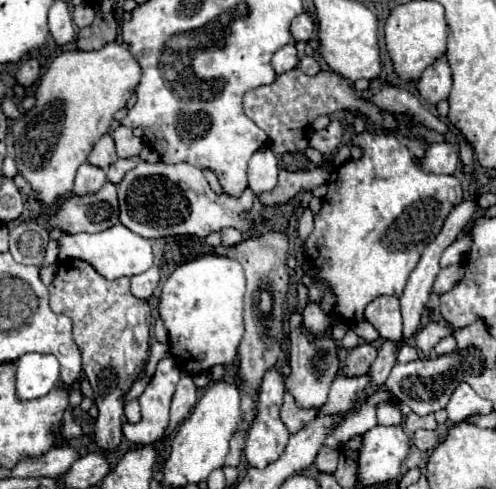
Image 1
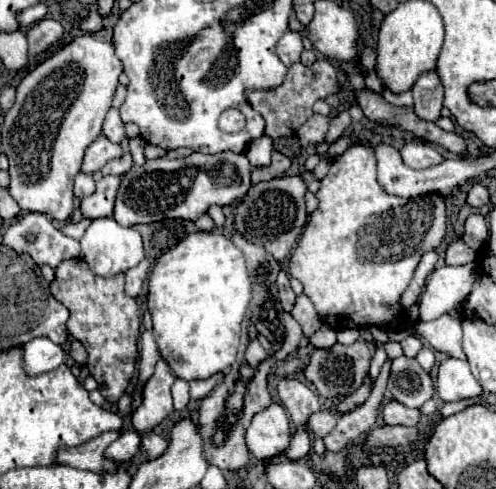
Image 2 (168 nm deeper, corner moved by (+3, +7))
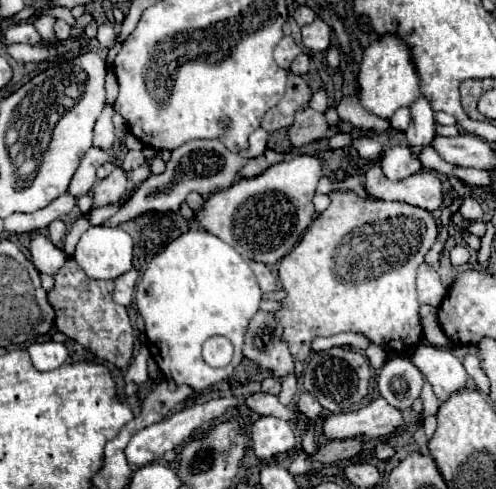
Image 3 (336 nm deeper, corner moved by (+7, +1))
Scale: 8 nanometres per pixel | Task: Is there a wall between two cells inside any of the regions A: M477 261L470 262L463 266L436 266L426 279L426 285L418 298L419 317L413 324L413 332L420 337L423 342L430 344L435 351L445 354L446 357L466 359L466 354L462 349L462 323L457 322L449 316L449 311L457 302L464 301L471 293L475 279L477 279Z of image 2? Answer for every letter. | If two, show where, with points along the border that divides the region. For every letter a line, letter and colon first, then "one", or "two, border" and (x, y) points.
A: two, border (448, 313), (443, 313), (429, 321), (417, 321)

